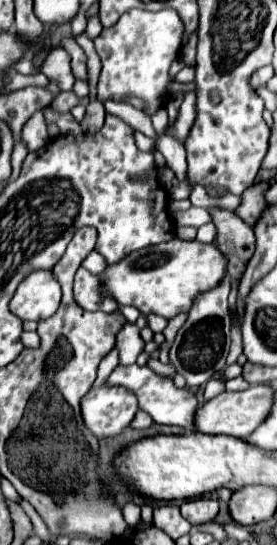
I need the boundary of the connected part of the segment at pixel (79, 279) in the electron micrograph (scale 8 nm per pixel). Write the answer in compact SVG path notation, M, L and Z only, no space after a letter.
M83 267L77 269L77 273L75 273L73 299L85 311L99 311L101 309L103 313L111 313L117 309L117 305L113 305L113 301L109 301L107 297L97 297L97 275L89 273Z

